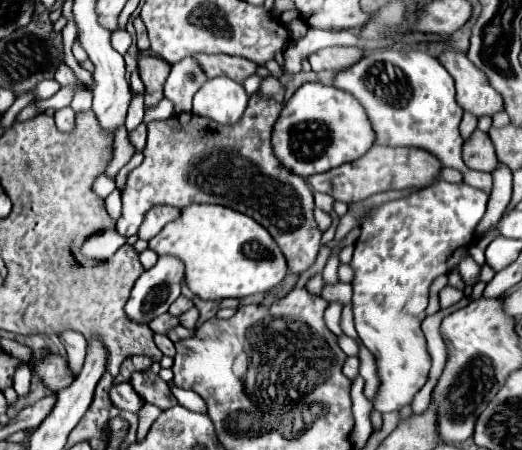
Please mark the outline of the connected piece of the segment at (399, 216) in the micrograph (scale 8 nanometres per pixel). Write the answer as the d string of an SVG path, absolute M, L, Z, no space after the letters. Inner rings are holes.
M436 181L432 183L430 187L424 187L420 189L418 193L412 193L410 197L404 197L404 199L398 199L398 201L390 201L390 203L384 203L380 205L378 209L372 211L372 217L366 219L366 223L362 225L362 233L360 233L360 239L356 241L356 251L354 251L354 257L352 257L352 269L354 269L354 281L352 281L352 311L354 311L354 325L356 325L356 331L358 331L358 337L362 339L362 343L368 347L368 351L374 355L376 359L376 369L378 369L378 379L380 379L380 385L378 385L378 391L374 395L374 409L378 412L399 412L402 407L410 405L414 395L424 387L426 379L428 379L428 371L430 371L430 353L426 349L426 337L420 329L424 317L426 317L426 305L428 305L428 287L430 283L438 277L438 275L446 275L448 269L456 269L460 259L468 253L468 247L474 243L474 229L478 225L478 221L482 219L484 211L486 211L486 203L488 203L488 195L484 191L478 191L466 183L448 183L448 181Z

